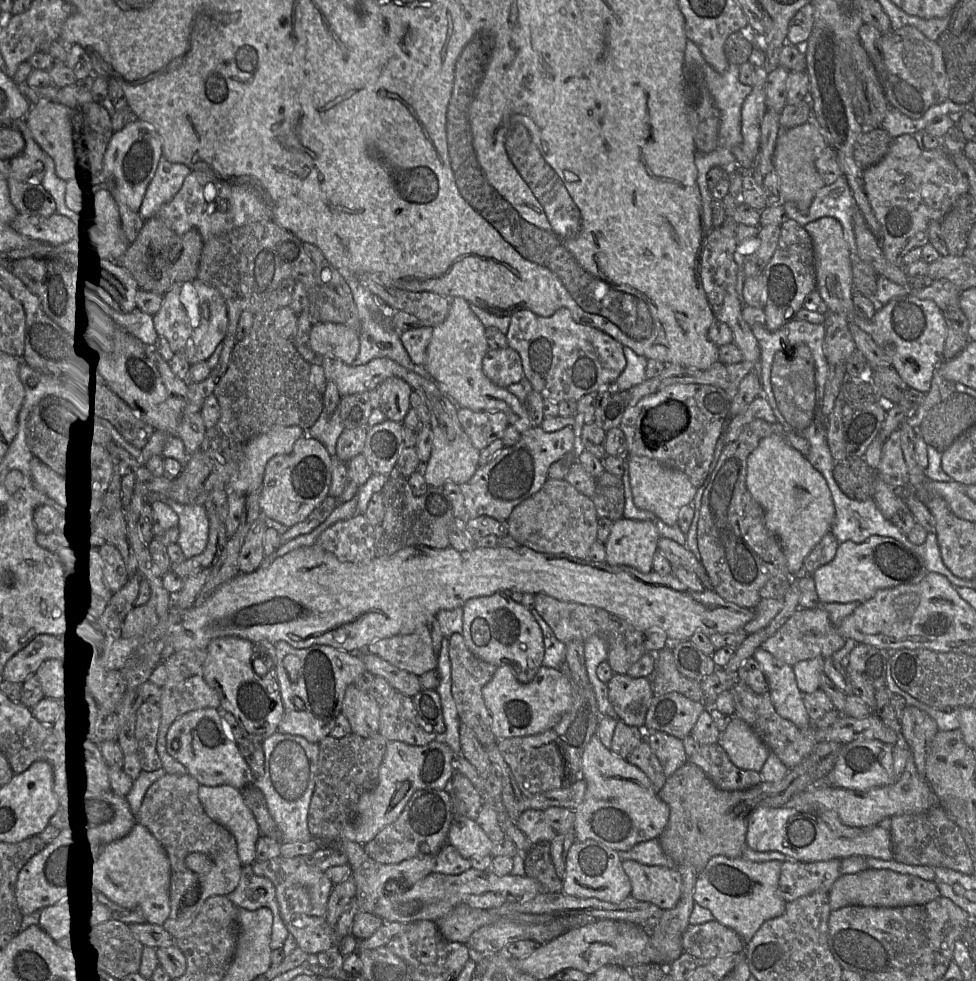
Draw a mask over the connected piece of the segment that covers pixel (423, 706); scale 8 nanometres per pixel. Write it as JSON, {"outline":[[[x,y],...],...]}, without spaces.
{"outline":[[[422,689],[412,700],[419,716],[427,725],[427,730],[442,736],[446,731],[446,725],[437,690]]]}

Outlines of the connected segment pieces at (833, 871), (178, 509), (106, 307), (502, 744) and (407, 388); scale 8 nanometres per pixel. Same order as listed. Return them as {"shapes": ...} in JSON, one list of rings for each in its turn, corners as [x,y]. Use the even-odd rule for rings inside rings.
{"shapes":[[[[788,859],[782,862],[778,890],[785,902],[791,902],[815,891],[830,891],[842,875],[840,859],[804,863]]],[[[149,494],[147,503],[162,500],[178,514],[177,543],[186,558],[202,553],[208,542],[209,517],[204,505],[182,504],[161,494]]],[[[97,292],[95,293],[95,311],[99,307],[104,312],[110,313],[116,324],[141,339],[144,343],[153,345],[156,342],[158,333],[154,327],[153,315],[141,311],[138,307],[129,313],[116,311]]],[[[553,728],[535,735],[498,740],[497,745],[523,796],[533,796],[567,785],[564,778],[564,759]]],[[[390,377],[381,383],[381,400],[379,409],[388,420],[403,423],[403,420],[411,408],[411,386],[401,378]]]]}

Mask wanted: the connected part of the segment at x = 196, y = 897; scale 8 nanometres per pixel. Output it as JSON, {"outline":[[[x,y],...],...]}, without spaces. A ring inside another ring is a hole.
{"outline":[[[165,774],[147,790],[138,814],[138,824],[145,826],[162,844],[170,862],[170,912],[163,927],[173,938],[186,929],[211,896],[226,896],[239,883],[242,864],[237,842],[224,826],[211,819],[199,800],[199,782],[189,774]],[[192,852],[205,854],[211,861],[208,872],[187,868],[185,858]]]}

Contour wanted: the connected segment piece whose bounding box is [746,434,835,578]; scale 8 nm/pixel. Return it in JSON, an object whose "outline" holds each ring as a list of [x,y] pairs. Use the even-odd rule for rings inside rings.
{"outline":[[[773,434],[763,438],[748,456],[746,486],[755,501],[763,508],[765,527],[780,543],[789,576],[793,578],[800,575],[805,558],[823,536],[831,531],[835,518],[835,506],[825,478],[783,437]]]}

